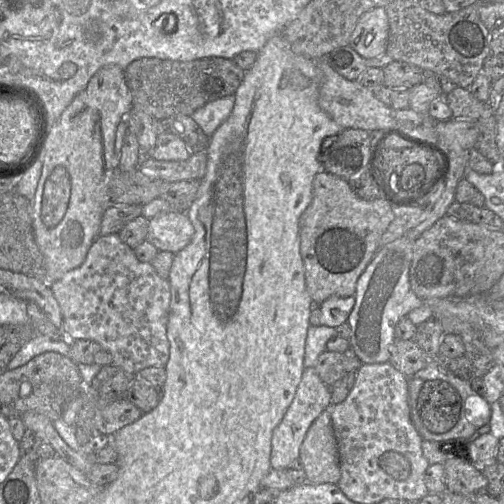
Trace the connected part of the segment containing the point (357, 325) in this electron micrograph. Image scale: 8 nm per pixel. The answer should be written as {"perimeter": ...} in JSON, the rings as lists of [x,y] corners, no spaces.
{"perimeter":[[[402,236],[378,249],[373,259],[367,265],[358,279],[355,292],[355,305],[346,323],[349,324],[351,335],[349,347],[362,364],[377,364],[390,361],[391,347],[394,344],[395,327],[402,317],[425,303],[411,289],[409,280],[410,265],[413,256],[414,240]]]}

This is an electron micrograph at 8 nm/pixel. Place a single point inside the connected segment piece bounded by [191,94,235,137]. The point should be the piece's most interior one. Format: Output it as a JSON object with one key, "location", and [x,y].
{"location":[209,117]}

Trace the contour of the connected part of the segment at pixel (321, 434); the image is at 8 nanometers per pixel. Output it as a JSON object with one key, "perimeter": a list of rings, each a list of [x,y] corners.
{"perimeter":[[[329,409],[323,411],[308,429],[300,447],[299,461],[306,473],[306,483],[339,482],[339,455]]]}

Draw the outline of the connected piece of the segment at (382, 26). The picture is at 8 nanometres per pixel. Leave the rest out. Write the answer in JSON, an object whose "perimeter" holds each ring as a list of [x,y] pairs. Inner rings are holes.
{"perimeter":[[[385,7],[364,13],[351,34],[349,46],[364,59],[386,54],[389,37],[389,20]]]}

